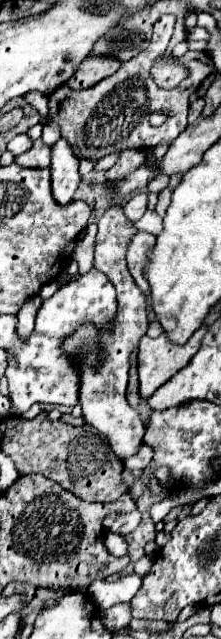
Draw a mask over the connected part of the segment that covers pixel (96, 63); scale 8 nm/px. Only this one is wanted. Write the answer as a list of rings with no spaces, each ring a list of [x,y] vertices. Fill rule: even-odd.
[[[88,57],[80,63],[80,67],[74,71],[74,75],[66,81],[66,85],[70,89],[86,89],[86,87],[94,87],[98,81],[102,81],[104,77],[110,77],[110,73],[118,71],[118,63],[116,59],[102,59],[102,57]]]

